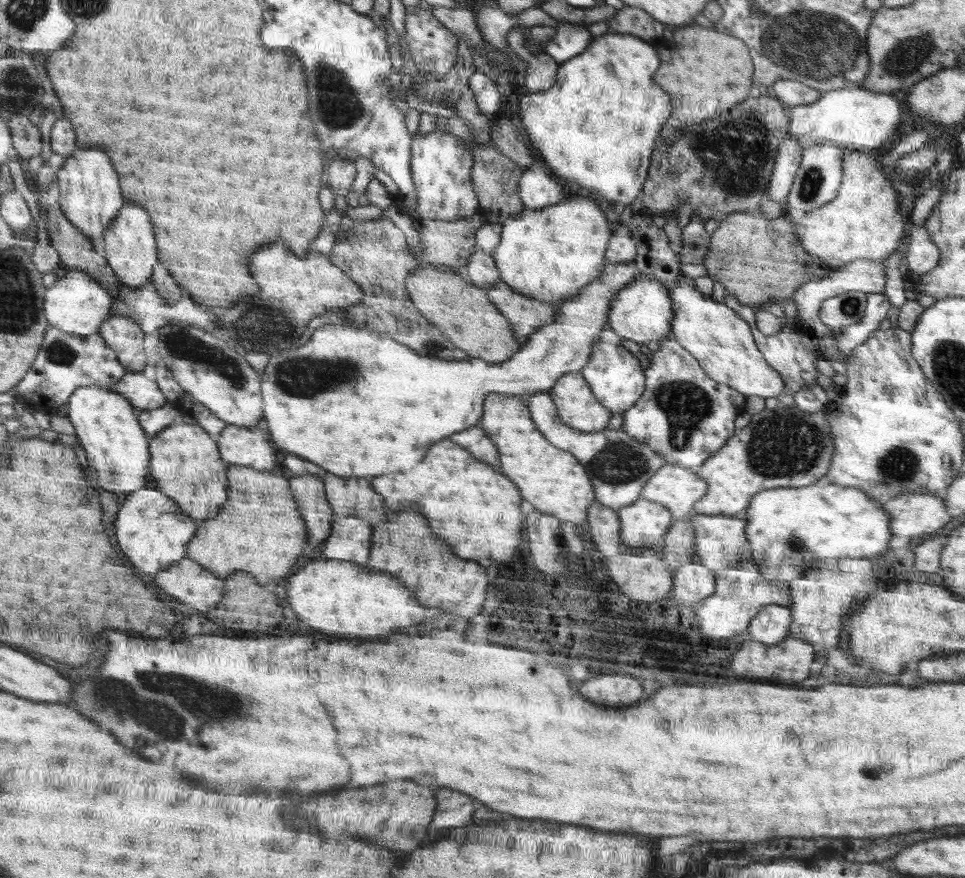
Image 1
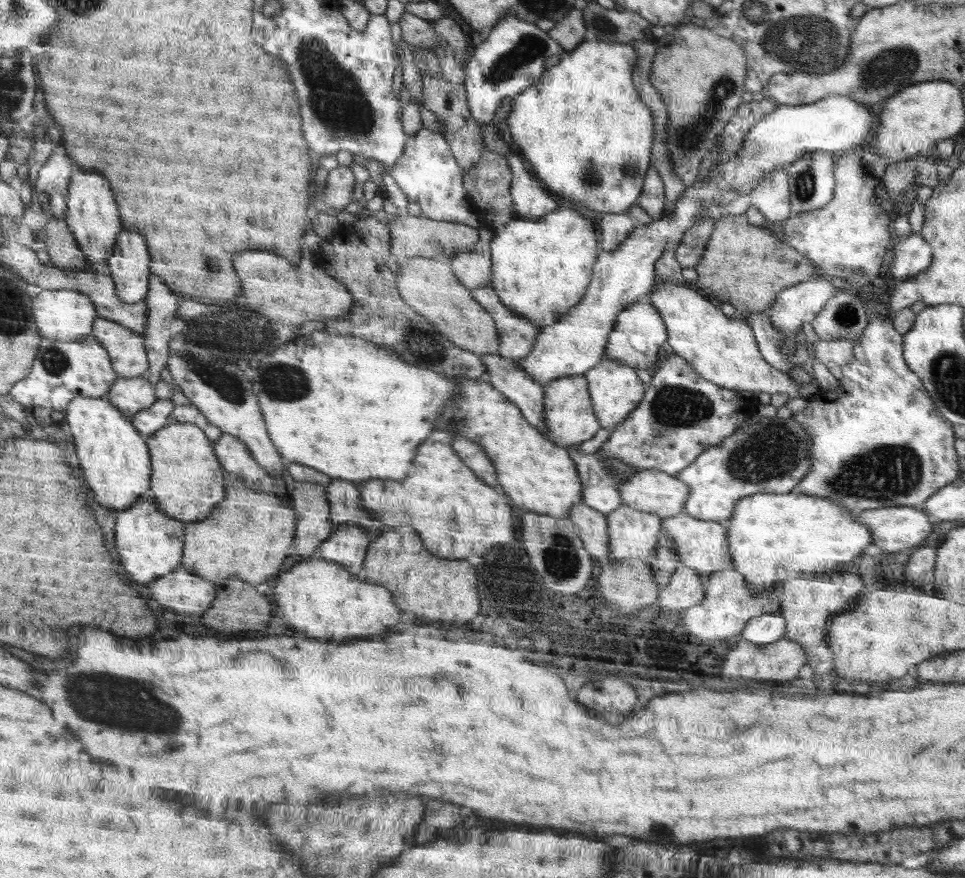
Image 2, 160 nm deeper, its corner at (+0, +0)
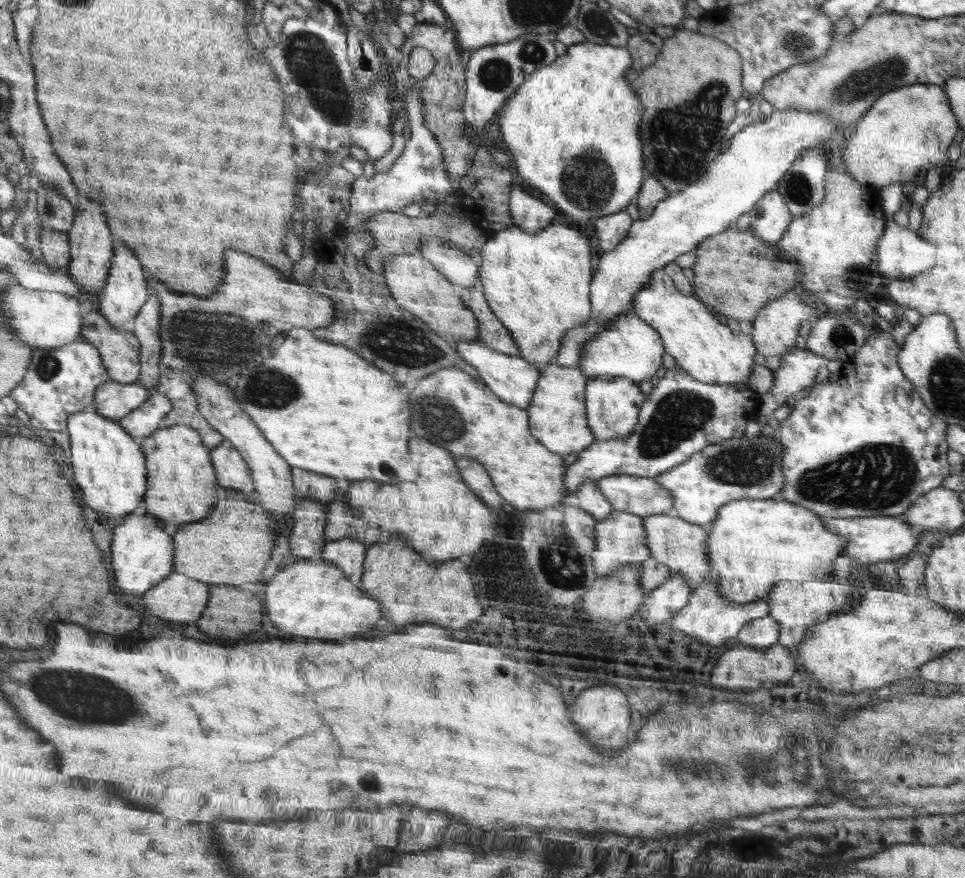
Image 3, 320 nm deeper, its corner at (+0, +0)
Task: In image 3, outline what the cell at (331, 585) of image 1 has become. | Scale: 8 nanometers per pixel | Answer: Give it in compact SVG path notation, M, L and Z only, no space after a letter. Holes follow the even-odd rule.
M294 559L288 568L266 584L266 616L284 632L304 638L322 640L348 640L358 632L370 630L382 618L380 604L362 594L344 575L340 567L330 562L314 559Z

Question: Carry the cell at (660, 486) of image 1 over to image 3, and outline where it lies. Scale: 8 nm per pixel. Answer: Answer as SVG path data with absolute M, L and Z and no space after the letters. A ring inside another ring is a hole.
M609 475L597 480L602 494L613 505L613 510L640 517L672 513L672 490L666 490L656 477Z

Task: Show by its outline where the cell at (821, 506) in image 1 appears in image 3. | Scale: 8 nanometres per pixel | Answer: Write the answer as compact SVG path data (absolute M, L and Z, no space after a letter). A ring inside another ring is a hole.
M771 498L730 501L708 528L711 580L720 583L726 599L741 604L766 598L777 582L815 582L814 576L828 576L830 562L848 545L848 538L829 530L820 514Z

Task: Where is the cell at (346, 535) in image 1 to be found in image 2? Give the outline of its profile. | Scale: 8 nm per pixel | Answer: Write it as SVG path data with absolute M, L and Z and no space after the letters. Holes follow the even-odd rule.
M344 523L334 531L333 537L327 538L320 546L320 558L341 564L354 575L363 574L362 562L370 543L368 534L362 528Z

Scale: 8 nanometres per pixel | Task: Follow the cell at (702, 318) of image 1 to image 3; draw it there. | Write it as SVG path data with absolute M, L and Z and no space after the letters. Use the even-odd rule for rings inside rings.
M664 269L657 270L652 274L650 284L634 296L632 307L632 313L640 315L661 335L666 354L670 354L676 360L676 364L695 379L700 382L716 384L748 382L751 368L755 364L754 355L757 353L757 347L753 342L752 335L742 331L734 334L728 326L720 324L718 318L714 318L708 312L708 308L704 306L701 299L682 294Z

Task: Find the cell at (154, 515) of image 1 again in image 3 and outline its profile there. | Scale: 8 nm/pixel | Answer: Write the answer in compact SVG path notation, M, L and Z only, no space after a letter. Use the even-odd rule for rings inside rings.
M146 513L128 514L121 522L118 522L112 540L112 568L118 582L118 592L126 596L142 596L174 572L174 538L164 531L157 517Z

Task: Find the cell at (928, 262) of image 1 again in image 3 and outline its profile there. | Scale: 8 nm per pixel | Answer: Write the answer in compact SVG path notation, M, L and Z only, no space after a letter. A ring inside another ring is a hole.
M896 220L887 221L877 243L878 268L887 281L916 276L936 262L934 244Z

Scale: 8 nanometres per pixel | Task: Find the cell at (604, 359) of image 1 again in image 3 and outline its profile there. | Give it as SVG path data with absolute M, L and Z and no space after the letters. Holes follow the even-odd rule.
M598 376L590 379L590 386L585 386L585 398L590 398L590 426L594 426L596 440L615 440L625 438L637 428L640 420L644 394L629 378L618 376Z

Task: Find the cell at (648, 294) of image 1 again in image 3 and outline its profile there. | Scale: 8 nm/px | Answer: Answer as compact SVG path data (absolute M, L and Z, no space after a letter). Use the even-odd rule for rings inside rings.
M624 312L608 326L608 329L598 333L588 342L582 352L582 360L578 367L583 371L587 380L598 376L622 376L630 380L650 380L662 364L664 356L661 335L649 325L640 315Z

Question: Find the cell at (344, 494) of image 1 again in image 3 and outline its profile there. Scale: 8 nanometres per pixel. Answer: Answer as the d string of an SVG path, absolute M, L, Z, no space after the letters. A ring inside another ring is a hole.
M334 500L328 505L330 509L325 537L331 541L340 539L357 539L366 546L378 542L378 526L353 515L346 500Z

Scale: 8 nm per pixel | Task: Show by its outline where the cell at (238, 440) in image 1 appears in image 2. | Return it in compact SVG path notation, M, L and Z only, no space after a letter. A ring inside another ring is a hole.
M224 432L213 446L227 474L243 476L245 482L250 482L250 486L267 476L264 467L256 461L252 451L240 438Z

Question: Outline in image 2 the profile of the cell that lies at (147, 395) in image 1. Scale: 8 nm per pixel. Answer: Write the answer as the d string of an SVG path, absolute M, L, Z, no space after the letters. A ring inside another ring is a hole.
M142 376L118 378L106 394L106 398L132 417L156 402L158 398L154 388L155 385Z

